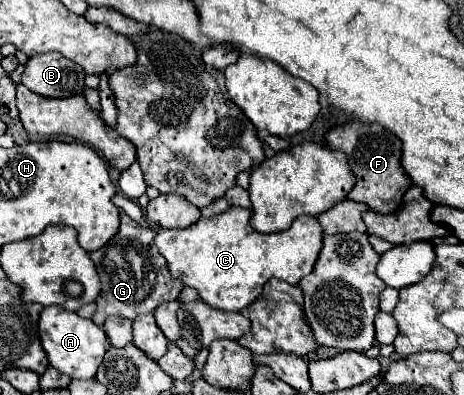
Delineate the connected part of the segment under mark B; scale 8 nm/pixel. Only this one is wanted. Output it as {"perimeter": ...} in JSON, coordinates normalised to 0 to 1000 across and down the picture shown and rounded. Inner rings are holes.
{"perimeter":[[[103,132],[60,147],[47,213],[86,243],[142,248],[177,233],[181,177],[134,137]]]}

